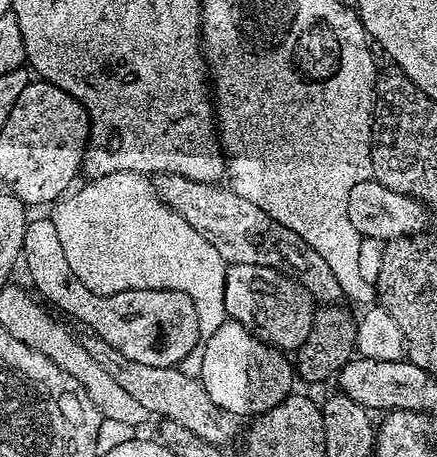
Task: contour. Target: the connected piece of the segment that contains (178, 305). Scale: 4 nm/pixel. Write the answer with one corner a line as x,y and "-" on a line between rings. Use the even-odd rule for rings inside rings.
50,216
26,222
21,261
27,264
27,273
35,284
34,292
52,310
60,309
65,316
80,321
89,332
103,340
106,348
121,351
121,355
133,359
133,363
174,369
184,364
182,361
194,351
195,344
196,349
200,344
201,326
195,317
193,303
184,293
172,289
130,289
106,297
83,286
71,274
69,259
65,259
65,251
61,251
61,239

